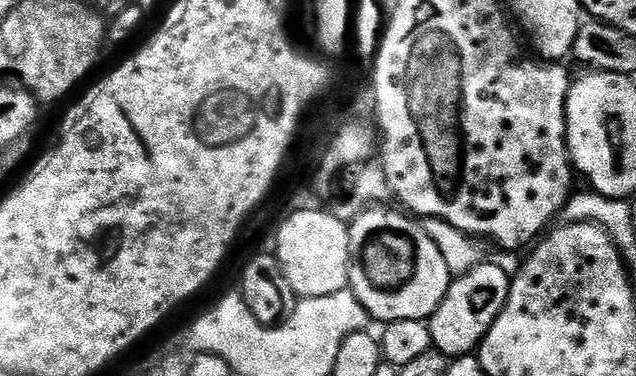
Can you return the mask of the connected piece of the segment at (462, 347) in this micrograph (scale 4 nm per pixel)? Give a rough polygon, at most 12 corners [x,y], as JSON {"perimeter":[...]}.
{"perimeter":[[480,263],[451,279],[428,321],[434,348],[471,355],[511,279]]}

